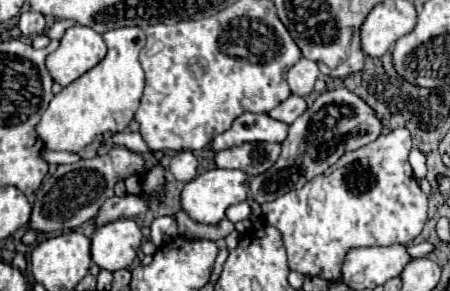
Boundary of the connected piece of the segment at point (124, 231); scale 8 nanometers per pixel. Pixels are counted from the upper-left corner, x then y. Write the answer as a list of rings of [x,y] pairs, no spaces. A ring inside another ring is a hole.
[[[116,219],[98,227],[90,239],[92,261],[100,269],[126,269],[136,259],[142,233],[134,219]]]

